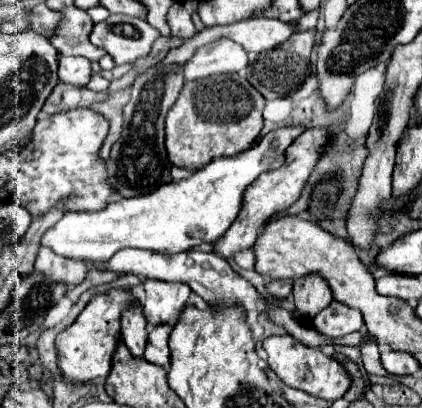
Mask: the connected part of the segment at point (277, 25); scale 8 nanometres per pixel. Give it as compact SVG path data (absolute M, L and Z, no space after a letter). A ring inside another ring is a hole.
M250 18L250 20L230 24L230 26L212 26L212 28L198 32L194 38L186 40L180 48L168 52L168 56L160 64L186 62L186 60L192 58L192 54L200 46L204 46L212 40L218 40L220 36L228 36L234 42L242 44L246 48L246 52L260 54L260 52L268 52L274 46L282 44L292 34L296 34L294 24L282 22L282 20L276 20L276 18Z

